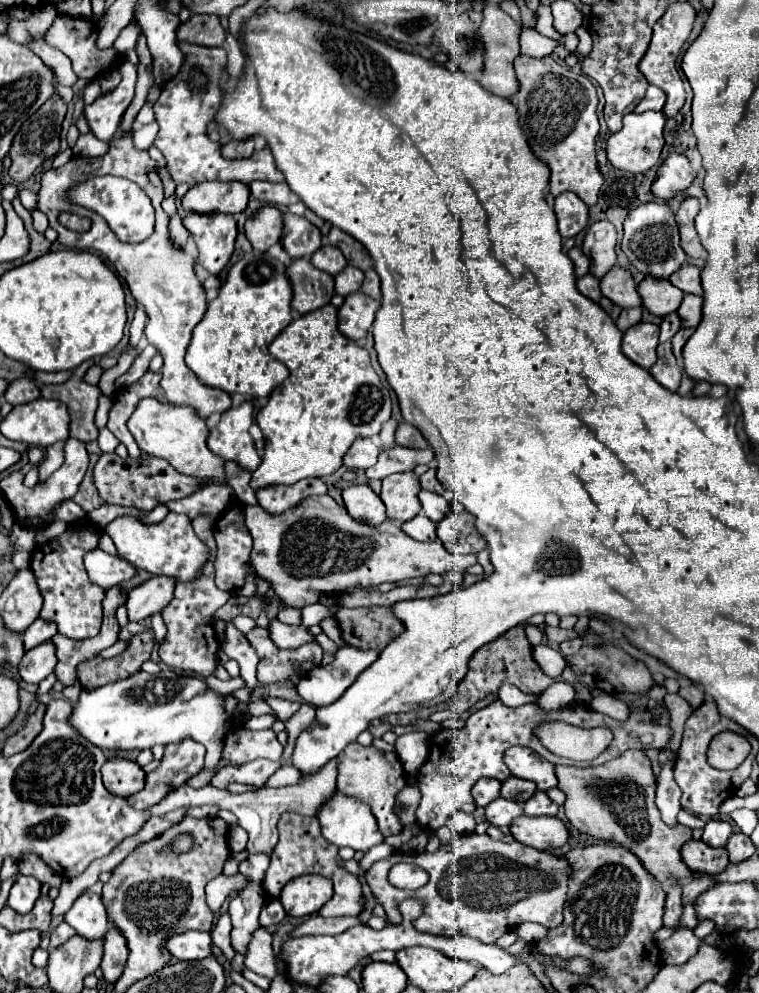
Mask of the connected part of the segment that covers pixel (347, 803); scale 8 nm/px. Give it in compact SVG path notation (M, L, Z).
M338 790L326 800L326 804L322 804L322 808L318 808L318 820L320 820L324 838L336 846L350 846L354 850L366 852L370 846L382 842L382 834L376 826L374 814L370 812L370 806L362 804L362 800L354 800Z

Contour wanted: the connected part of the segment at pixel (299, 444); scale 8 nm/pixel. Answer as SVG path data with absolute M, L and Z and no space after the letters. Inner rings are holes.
M326 304L288 324L270 344L270 354L290 368L290 376L270 394L266 406L256 418L260 430L264 432L266 450L260 468L252 474L250 484L254 490L270 484L296 484L302 478L322 478L336 472L342 466L342 456L348 452L350 444L354 444L356 438L378 436L382 424L390 418L388 388L382 386L378 374L374 372L368 350L338 332L336 308L332 304Z

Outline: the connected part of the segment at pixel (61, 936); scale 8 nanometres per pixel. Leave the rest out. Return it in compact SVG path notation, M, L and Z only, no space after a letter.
M62 922L50 936L50 948L58 948L60 944L64 944L68 938L72 938L76 932L74 928L70 928L66 922Z

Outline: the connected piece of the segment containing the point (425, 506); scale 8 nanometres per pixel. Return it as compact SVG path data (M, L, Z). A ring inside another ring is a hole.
M422 490L420 492L420 502L422 502L422 510L424 514L432 520L432 522L440 522L448 512L450 512L450 504L444 496Z

